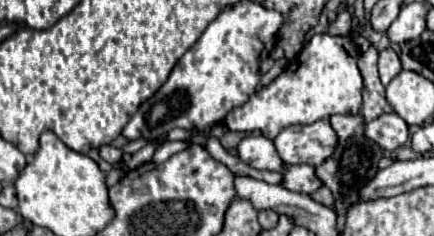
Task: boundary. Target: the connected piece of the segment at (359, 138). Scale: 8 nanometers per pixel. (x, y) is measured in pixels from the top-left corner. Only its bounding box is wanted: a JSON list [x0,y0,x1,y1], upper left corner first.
[315,133,383,215]

